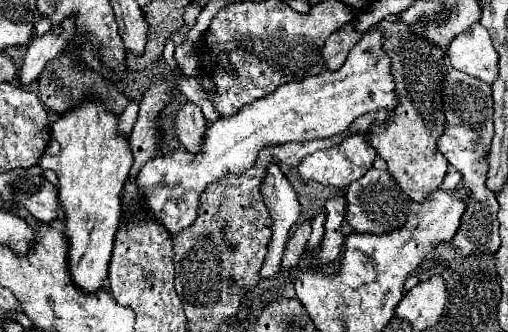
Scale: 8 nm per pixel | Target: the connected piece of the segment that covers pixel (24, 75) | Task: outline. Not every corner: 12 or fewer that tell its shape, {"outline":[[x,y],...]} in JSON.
{"outline":[[73,19],[33,37],[19,69],[19,83],[41,77],[47,63],[73,39]]}

